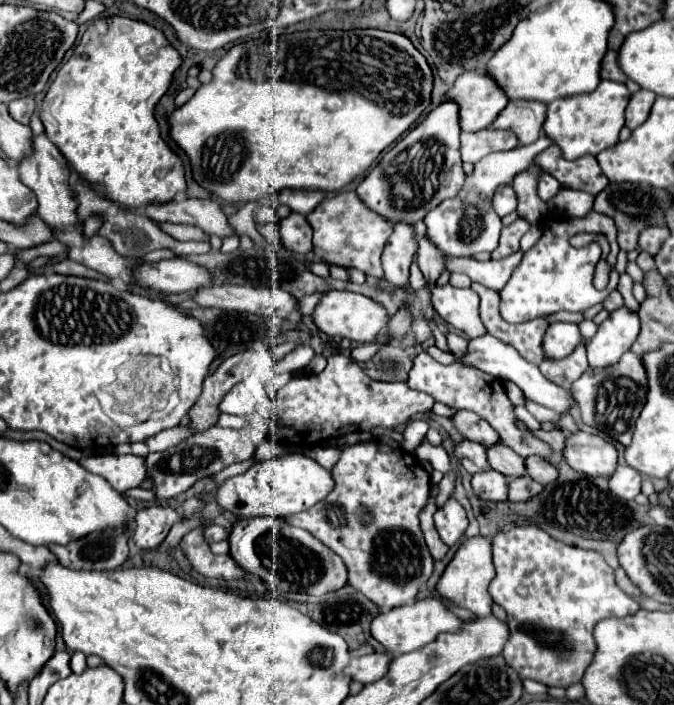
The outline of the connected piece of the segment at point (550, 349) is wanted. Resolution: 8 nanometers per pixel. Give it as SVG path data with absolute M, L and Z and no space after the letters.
M552 323L542 339L542 351L546 359L564 359L580 343L582 335L576 323Z

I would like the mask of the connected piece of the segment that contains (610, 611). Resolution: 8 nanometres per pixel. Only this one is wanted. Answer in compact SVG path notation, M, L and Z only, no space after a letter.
M512 527L494 535L494 567L496 577L488 591L496 605L508 613L510 639L504 647L506 665L512 667L522 679L534 679L548 687L568 687L582 679L586 665L592 661L596 643L592 629L600 619L626 617L640 609L614 581L614 569L596 553L556 541L538 527Z

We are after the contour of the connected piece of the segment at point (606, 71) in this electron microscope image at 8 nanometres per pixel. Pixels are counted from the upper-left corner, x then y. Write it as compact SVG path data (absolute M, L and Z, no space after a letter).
M608 51L602 59L602 67L600 67L600 79L608 79L608 81L616 81L616 83L626 83L624 73L620 73L620 67L616 65L616 53Z

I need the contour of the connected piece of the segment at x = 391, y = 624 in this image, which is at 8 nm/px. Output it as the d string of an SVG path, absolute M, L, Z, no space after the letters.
M434 595L434 597L416 599L412 605L404 605L404 607L396 607L386 613L380 613L372 621L370 631L386 647L388 653L402 655L402 653L410 653L414 649L420 649L426 643L432 643L436 639L436 635L442 631L460 631L462 623L464 621L446 607L444 599Z

